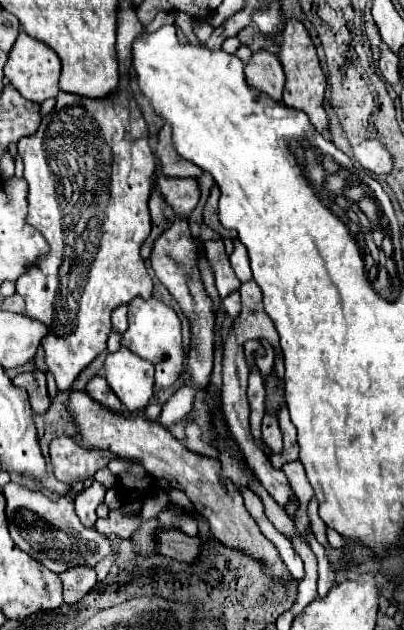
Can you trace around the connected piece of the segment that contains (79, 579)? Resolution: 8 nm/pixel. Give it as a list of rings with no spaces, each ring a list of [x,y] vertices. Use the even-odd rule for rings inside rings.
[[[78,567],[78,569],[68,569],[60,573],[62,587],[64,587],[64,601],[66,603],[76,603],[80,601],[96,583],[96,571],[94,567]]]

